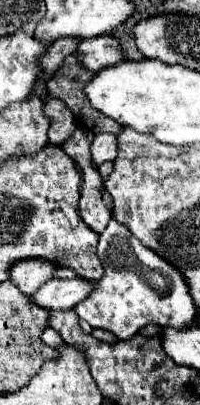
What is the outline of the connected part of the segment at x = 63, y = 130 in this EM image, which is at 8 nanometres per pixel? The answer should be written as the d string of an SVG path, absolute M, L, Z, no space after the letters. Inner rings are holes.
M51 94L43 96L43 110L51 122L49 132L47 132L49 142L51 144L63 144L77 128L77 122L75 122L71 110L61 100L53 98Z

